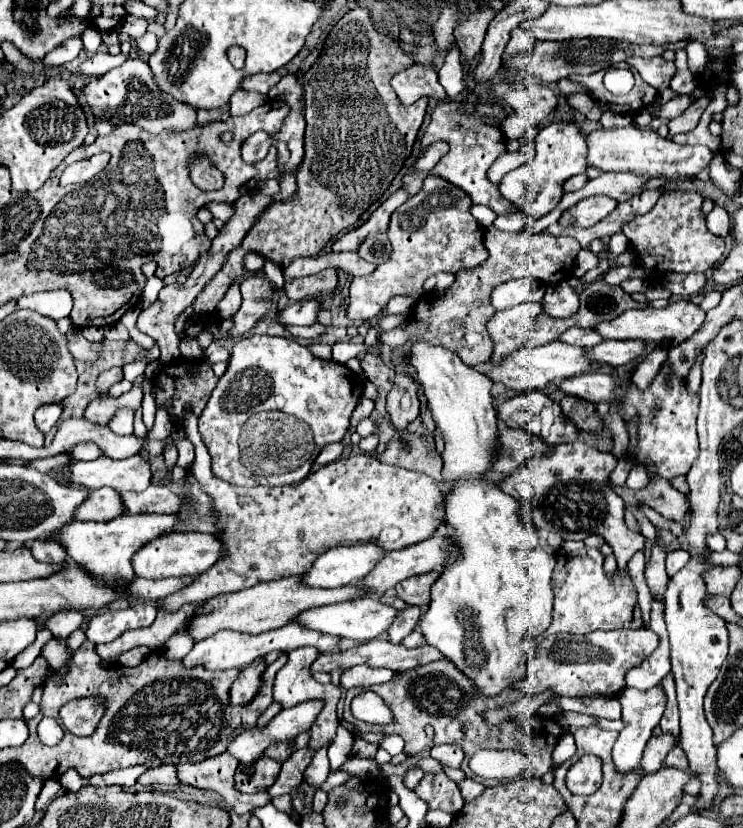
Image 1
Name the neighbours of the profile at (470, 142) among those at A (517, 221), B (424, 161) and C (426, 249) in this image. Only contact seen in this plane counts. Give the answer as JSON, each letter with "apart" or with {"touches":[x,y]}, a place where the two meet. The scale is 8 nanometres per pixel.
{"A":{"touches":[507,213]},"B":{"touches":[443,156]},"C":{"touches":[454,184]}}

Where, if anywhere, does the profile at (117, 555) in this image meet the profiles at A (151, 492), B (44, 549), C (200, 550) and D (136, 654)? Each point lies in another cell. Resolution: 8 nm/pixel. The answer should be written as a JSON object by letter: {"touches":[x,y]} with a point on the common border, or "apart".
{"A":{"touches":[151,512]},"B":{"touches":[62,546]},"C":{"touches":[143,546]},"D":"apart"}

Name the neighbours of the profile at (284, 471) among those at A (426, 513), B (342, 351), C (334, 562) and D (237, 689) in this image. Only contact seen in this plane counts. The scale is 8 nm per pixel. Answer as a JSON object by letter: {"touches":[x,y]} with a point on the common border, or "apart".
{"A":{"touches":[238,485]},"B":{"touches":[337,362]},"C":"apart","D":"apart"}

